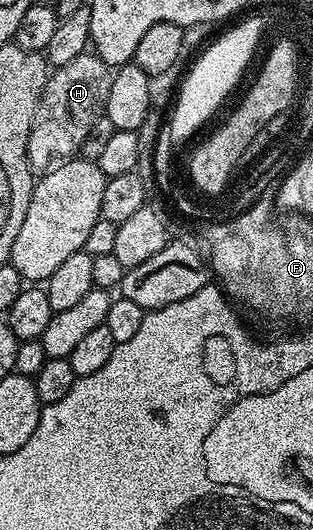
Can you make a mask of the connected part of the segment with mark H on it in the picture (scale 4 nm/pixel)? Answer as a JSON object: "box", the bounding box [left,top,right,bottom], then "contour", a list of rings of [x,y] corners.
{"box":[27,53,112,173],"contour":[[[84,53],[73,57],[73,61],[69,61],[69,65],[61,65],[48,74],[47,84],[41,93],[41,101],[37,105],[37,113],[33,113],[33,125],[29,129],[27,164],[31,166],[32,172],[46,173],[52,167],[79,155],[85,137],[89,137],[89,129],[93,129],[93,125],[104,114],[112,74],[112,68],[108,67],[107,63],[101,61],[99,56],[94,53]]]}

